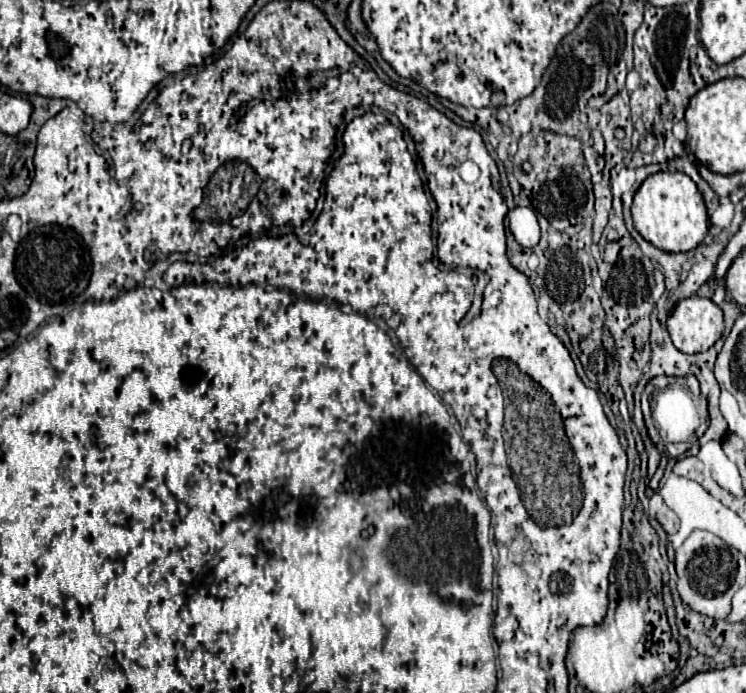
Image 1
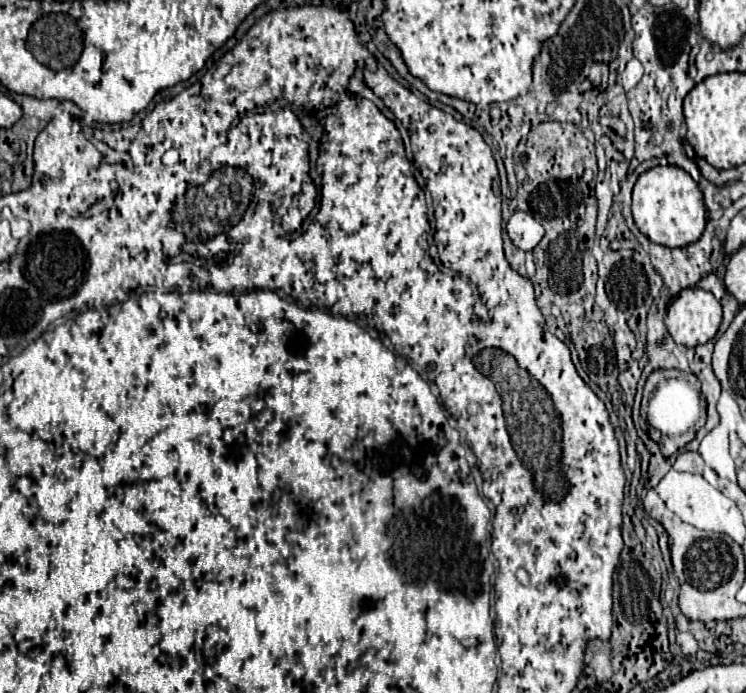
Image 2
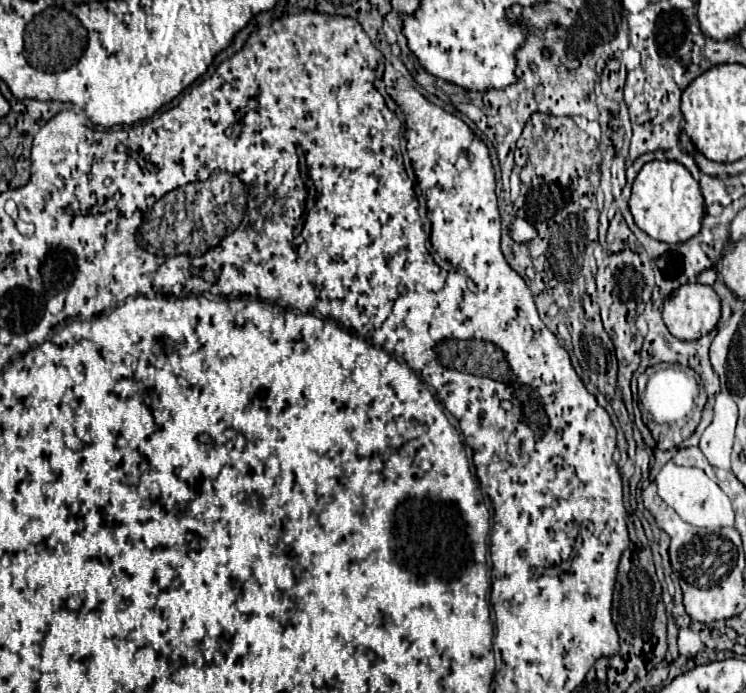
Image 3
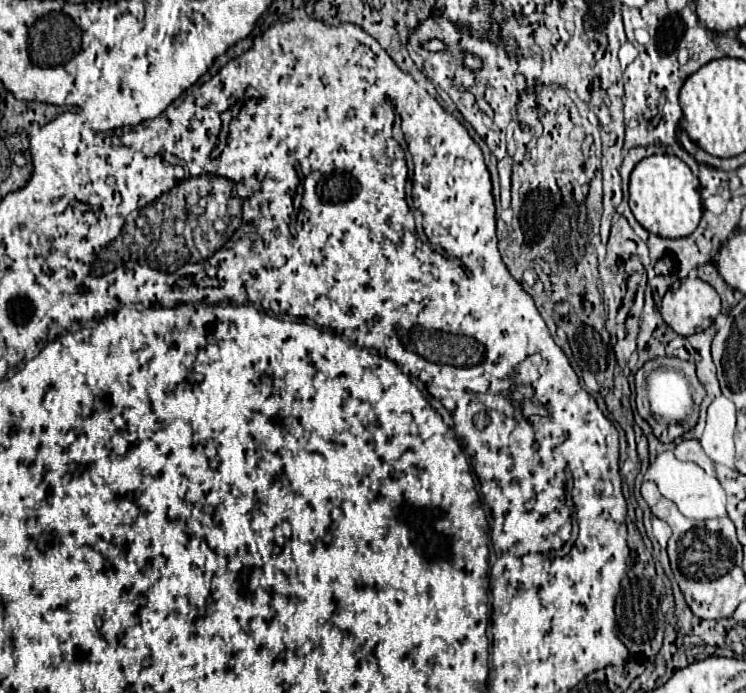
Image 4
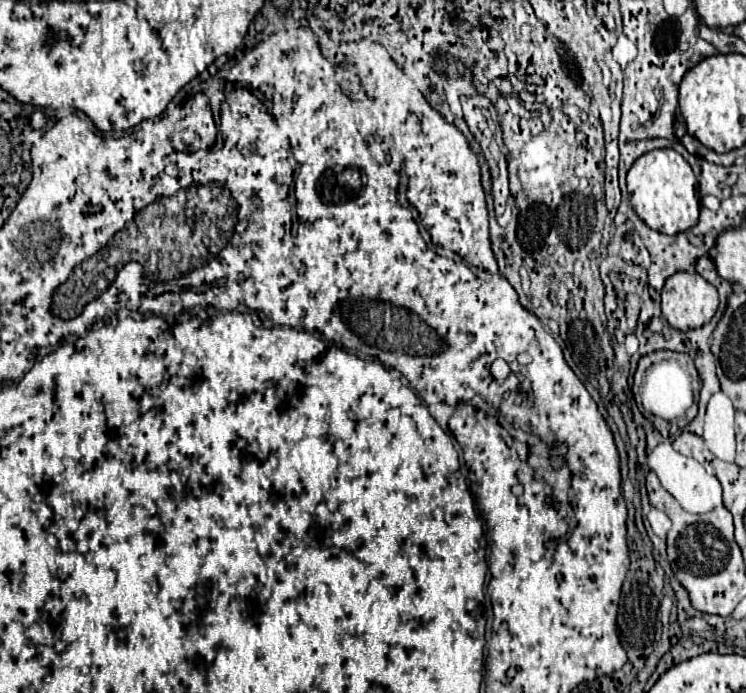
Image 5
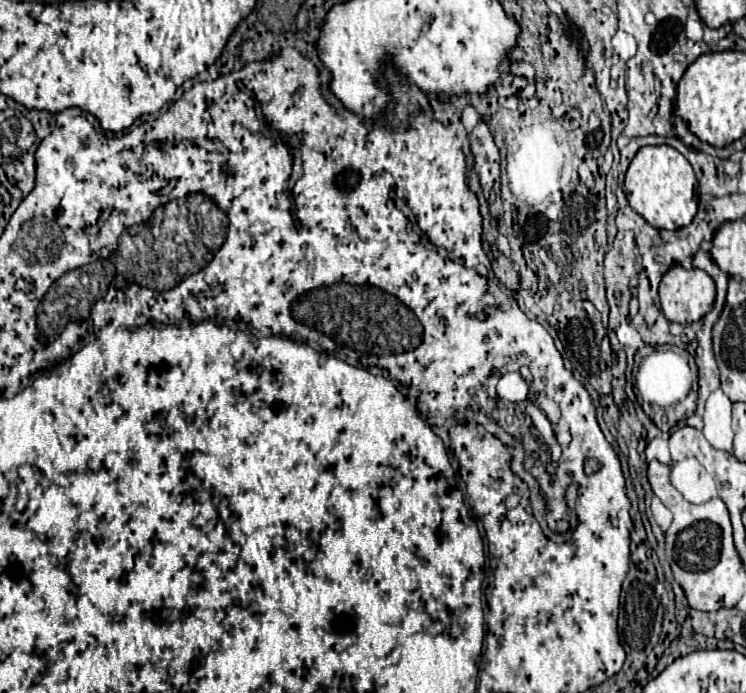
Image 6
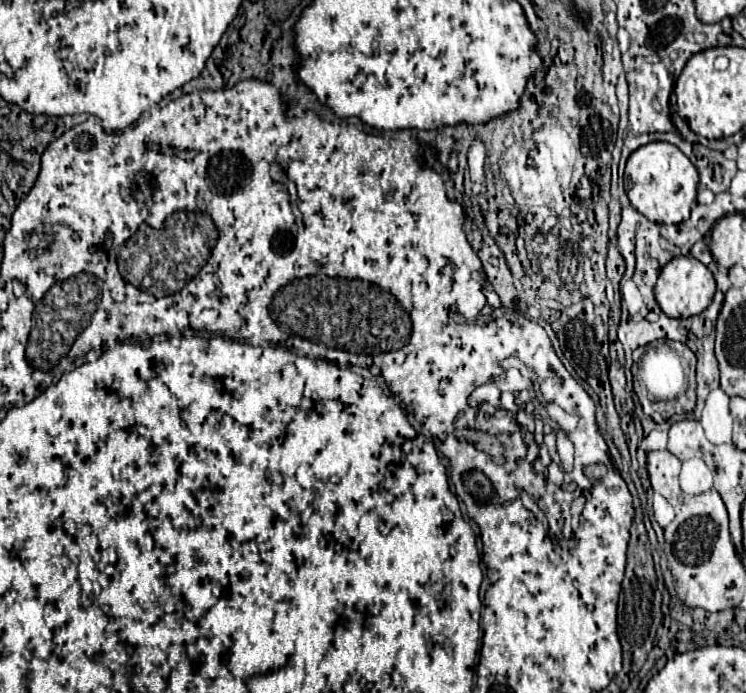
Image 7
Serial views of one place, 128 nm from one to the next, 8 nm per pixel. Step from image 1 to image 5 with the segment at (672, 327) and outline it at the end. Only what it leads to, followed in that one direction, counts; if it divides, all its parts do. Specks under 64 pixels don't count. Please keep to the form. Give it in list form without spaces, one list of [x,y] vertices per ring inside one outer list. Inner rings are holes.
[[[676,272],[662,288],[662,314],[678,330],[700,328],[718,308],[716,288],[696,272]]]

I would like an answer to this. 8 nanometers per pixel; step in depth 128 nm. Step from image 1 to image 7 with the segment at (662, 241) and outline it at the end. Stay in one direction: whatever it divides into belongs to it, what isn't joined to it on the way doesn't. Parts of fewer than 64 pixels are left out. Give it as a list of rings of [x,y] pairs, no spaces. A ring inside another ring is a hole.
[[[650,142],[634,150],[626,162],[626,172],[624,172],[624,190],[632,202],[632,206],[644,214],[652,222],[660,224],[678,224],[688,220],[690,216],[690,206],[696,200],[696,188],[698,188],[698,176],[696,168],[692,168],[692,162],[670,142]]]

